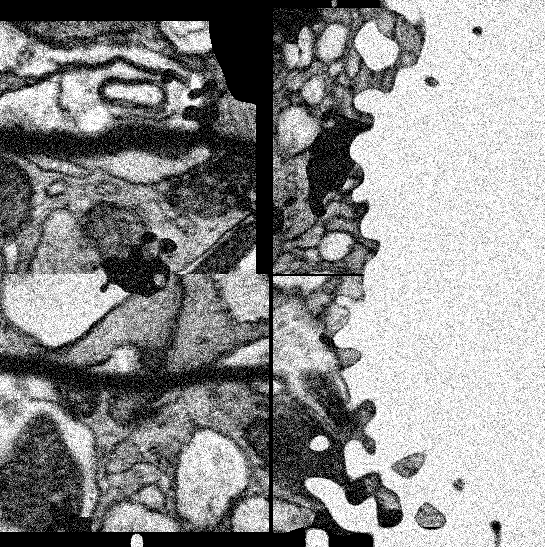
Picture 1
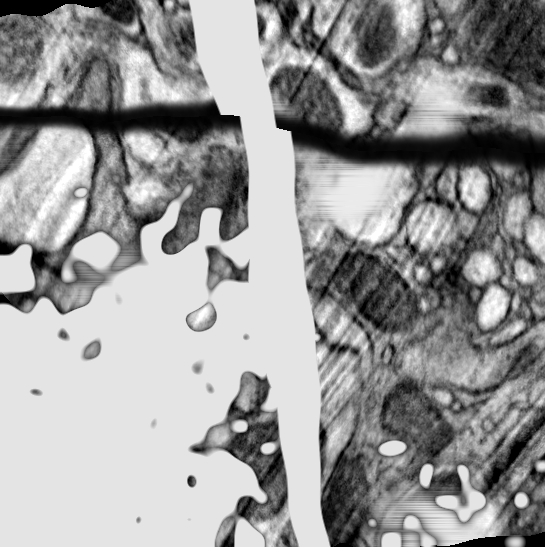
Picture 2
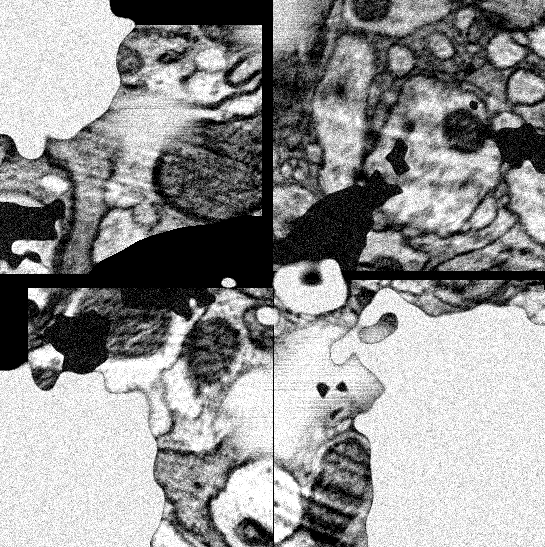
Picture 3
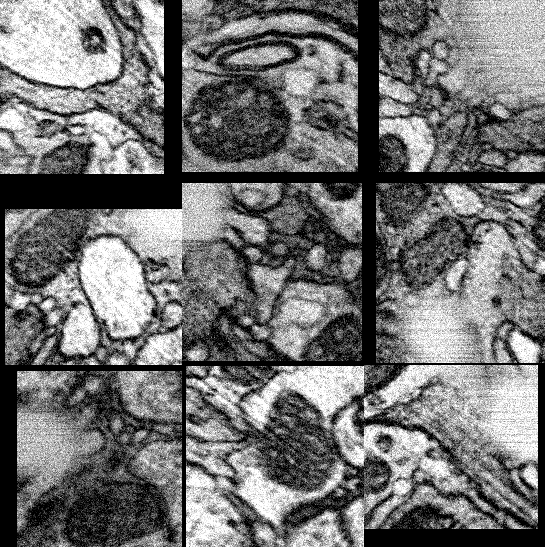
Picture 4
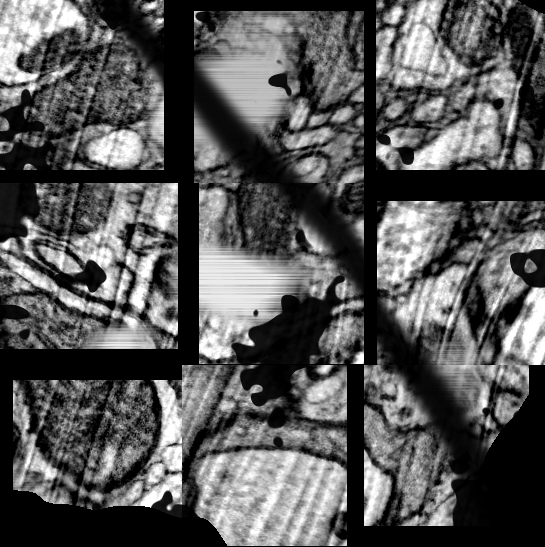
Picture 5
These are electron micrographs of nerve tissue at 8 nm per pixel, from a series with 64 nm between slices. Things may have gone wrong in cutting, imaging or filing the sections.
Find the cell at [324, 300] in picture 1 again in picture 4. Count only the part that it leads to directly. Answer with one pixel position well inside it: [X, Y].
[264, 536]

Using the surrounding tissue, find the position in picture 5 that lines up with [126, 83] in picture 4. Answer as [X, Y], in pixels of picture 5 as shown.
[405, 475]

